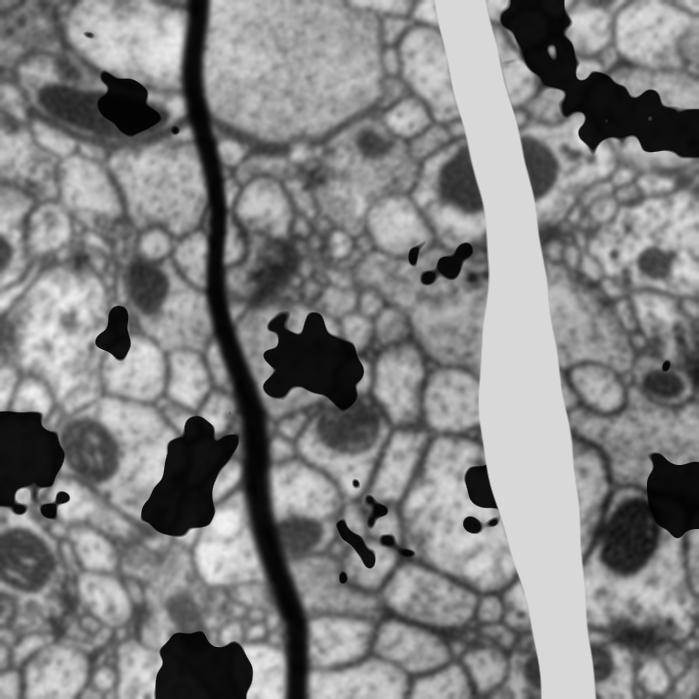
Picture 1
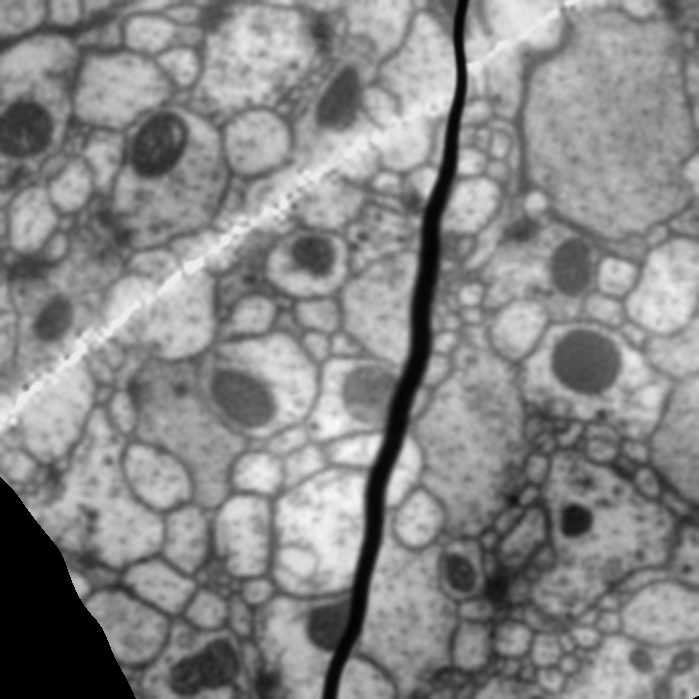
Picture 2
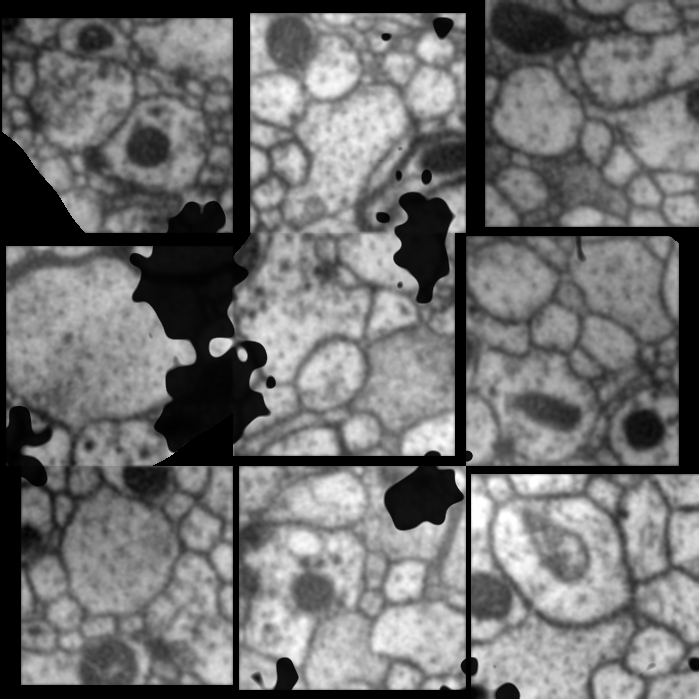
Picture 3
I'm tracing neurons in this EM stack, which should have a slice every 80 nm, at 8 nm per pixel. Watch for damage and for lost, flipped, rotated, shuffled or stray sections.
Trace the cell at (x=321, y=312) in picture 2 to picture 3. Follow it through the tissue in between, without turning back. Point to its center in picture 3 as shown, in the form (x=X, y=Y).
(x=84, y=478)

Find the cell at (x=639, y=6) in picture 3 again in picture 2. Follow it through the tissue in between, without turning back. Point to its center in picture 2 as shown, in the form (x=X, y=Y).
(x=70, y=190)

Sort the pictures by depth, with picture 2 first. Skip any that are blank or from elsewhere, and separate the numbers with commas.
2, 1, 3

